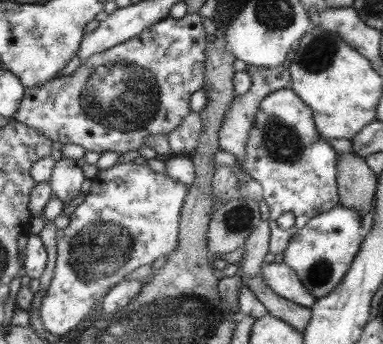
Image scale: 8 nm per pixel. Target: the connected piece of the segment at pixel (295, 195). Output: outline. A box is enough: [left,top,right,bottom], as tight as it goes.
[243,88,339,254]

